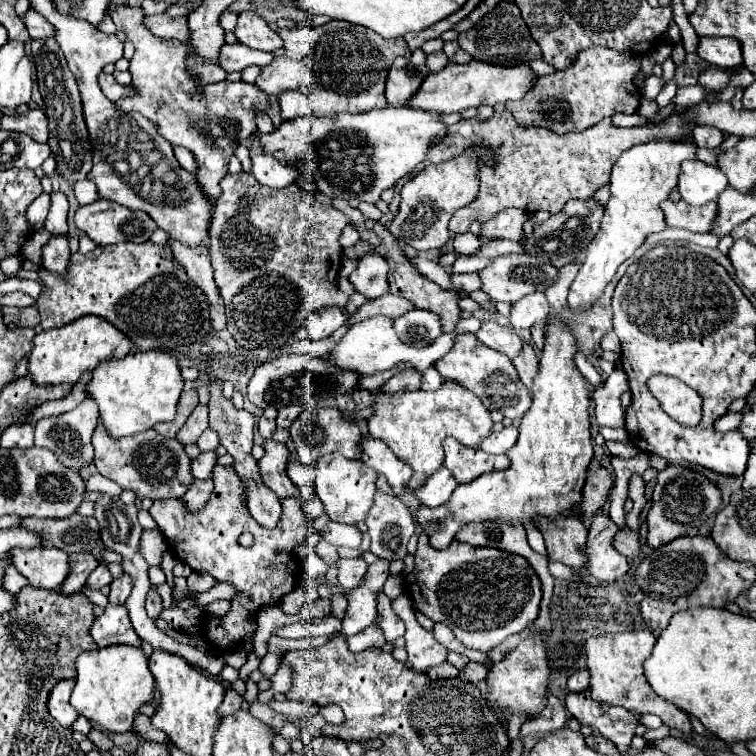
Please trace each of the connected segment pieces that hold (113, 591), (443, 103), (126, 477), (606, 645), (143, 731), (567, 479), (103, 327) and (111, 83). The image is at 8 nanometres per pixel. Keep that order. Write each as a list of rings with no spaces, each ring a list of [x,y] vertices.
[[[122,574],[120,578],[116,578],[112,584],[110,584],[110,604],[124,604],[128,600],[128,594],[132,592],[132,586],[134,586],[134,580],[130,578],[130,574]]]
[[[470,60],[468,64],[448,64],[440,72],[430,72],[428,78],[422,82],[420,90],[412,96],[410,106],[420,110],[436,110],[436,112],[460,112],[464,108],[476,108],[480,104],[498,104],[508,100],[520,100],[540,76],[528,66],[492,66],[488,62]]]
[[[98,426],[92,436],[92,446],[96,450],[94,464],[98,472],[114,480],[122,488],[134,490],[140,500],[144,498],[150,498],[150,500],[182,498],[182,494],[190,488],[194,480],[190,474],[190,458],[186,456],[184,446],[178,440],[160,438],[154,430],[146,430],[134,436],[112,440],[108,438],[108,434],[104,434],[104,428]]]
[[[630,630],[620,634],[606,634],[598,638],[588,638],[584,644],[586,650],[586,664],[590,670],[590,692],[596,702],[608,702],[614,706],[624,706],[630,712],[650,712],[662,718],[664,724],[676,728],[684,734],[692,732],[688,714],[676,708],[672,702],[658,696],[650,682],[644,676],[642,662],[652,654],[656,644],[656,636],[650,630]]]
[[[136,714],[136,718],[134,718],[134,730],[136,730],[144,740],[148,740],[148,742],[168,744],[168,736],[166,736],[162,730],[154,728],[152,722],[150,722],[150,718],[144,716],[144,714]]]
[[[558,314],[552,316],[544,334],[538,374],[532,384],[532,408],[520,422],[518,442],[506,452],[510,468],[502,472],[488,472],[470,484],[460,484],[444,506],[418,508],[418,522],[430,536],[432,548],[440,550],[448,546],[456,532],[468,522],[484,522],[488,518],[534,522],[534,516],[538,514],[550,518],[576,516],[572,506],[580,502],[586,470],[594,454],[588,422],[590,392],[594,386],[586,382],[574,364],[574,356],[578,352],[576,336],[568,330],[568,324]]]
[[[84,316],[76,322],[62,326],[58,330],[42,330],[34,336],[34,348],[28,356],[28,374],[40,384],[74,384],[86,370],[94,370],[94,366],[104,358],[122,358],[126,356],[134,344],[124,336],[116,326],[104,322],[104,318]]]
[[[102,72],[102,74],[98,76],[98,84],[100,84],[104,96],[106,96],[108,100],[112,100],[112,102],[116,102],[116,100],[120,100],[120,98],[124,98],[124,96],[132,96],[132,94],[134,94],[134,88],[132,88],[132,86],[122,86],[122,84],[118,84],[112,74],[104,74],[104,72]]]

